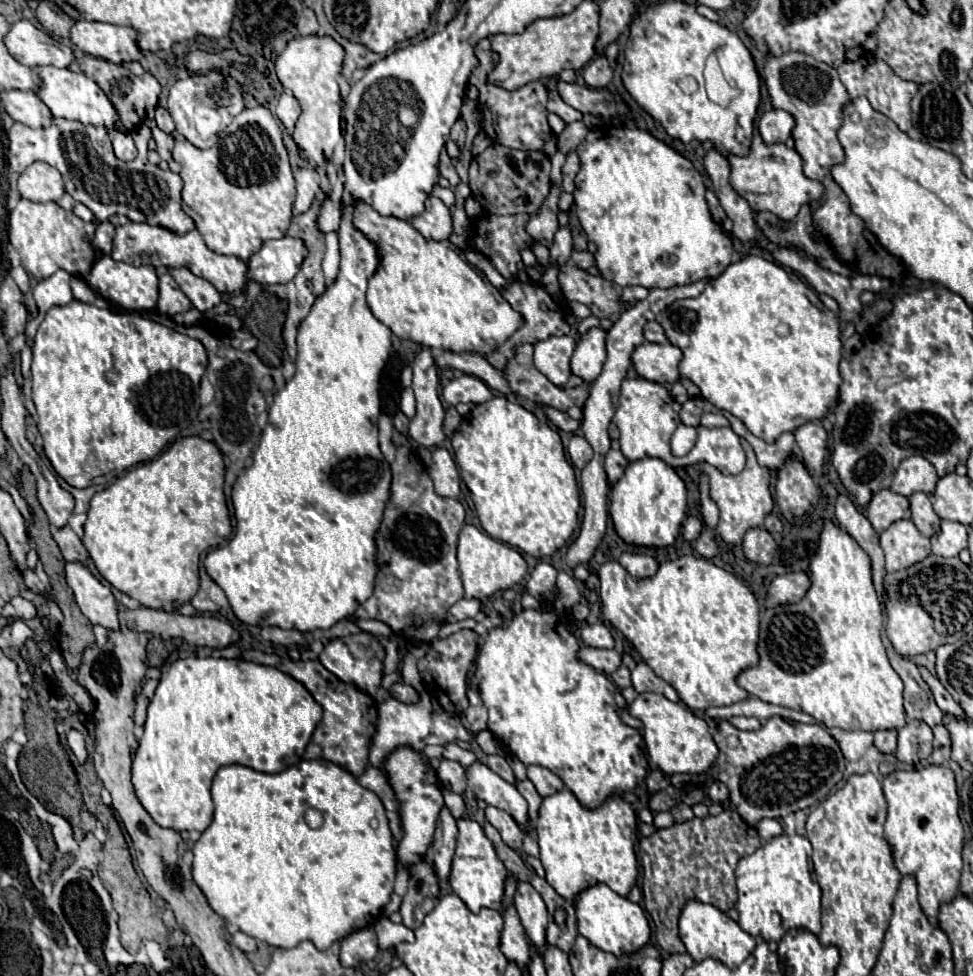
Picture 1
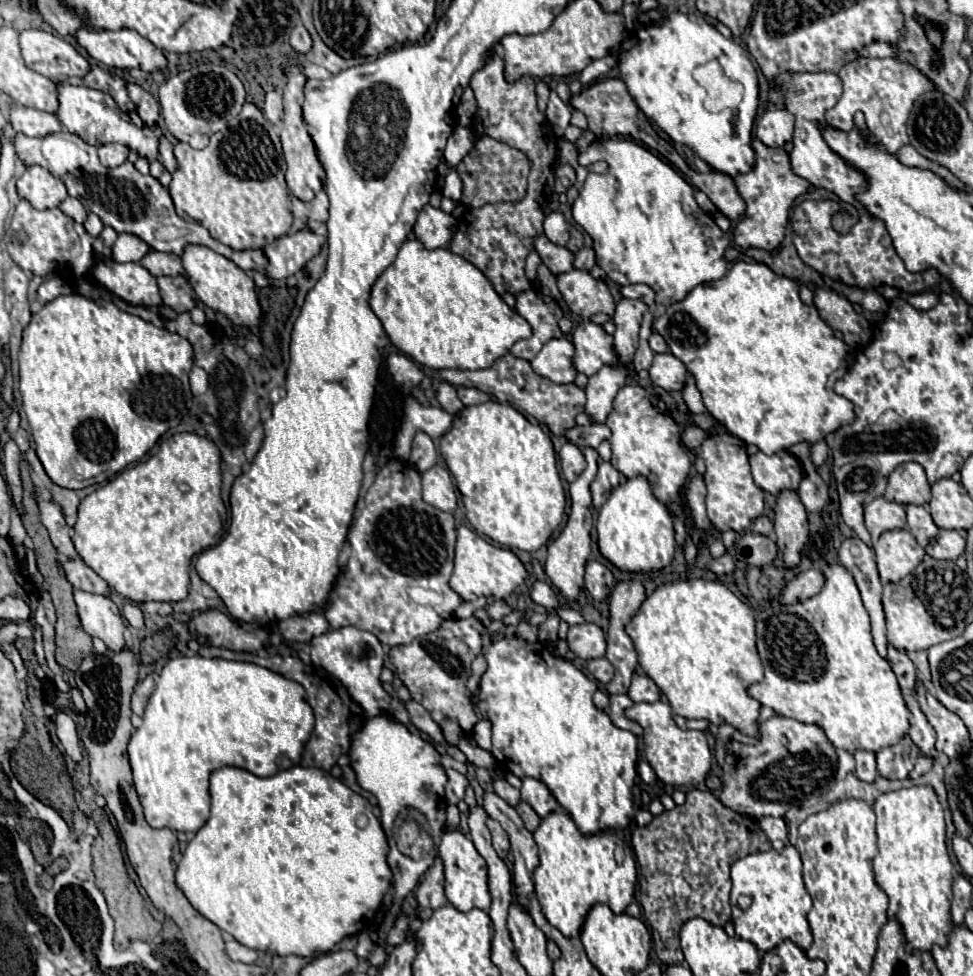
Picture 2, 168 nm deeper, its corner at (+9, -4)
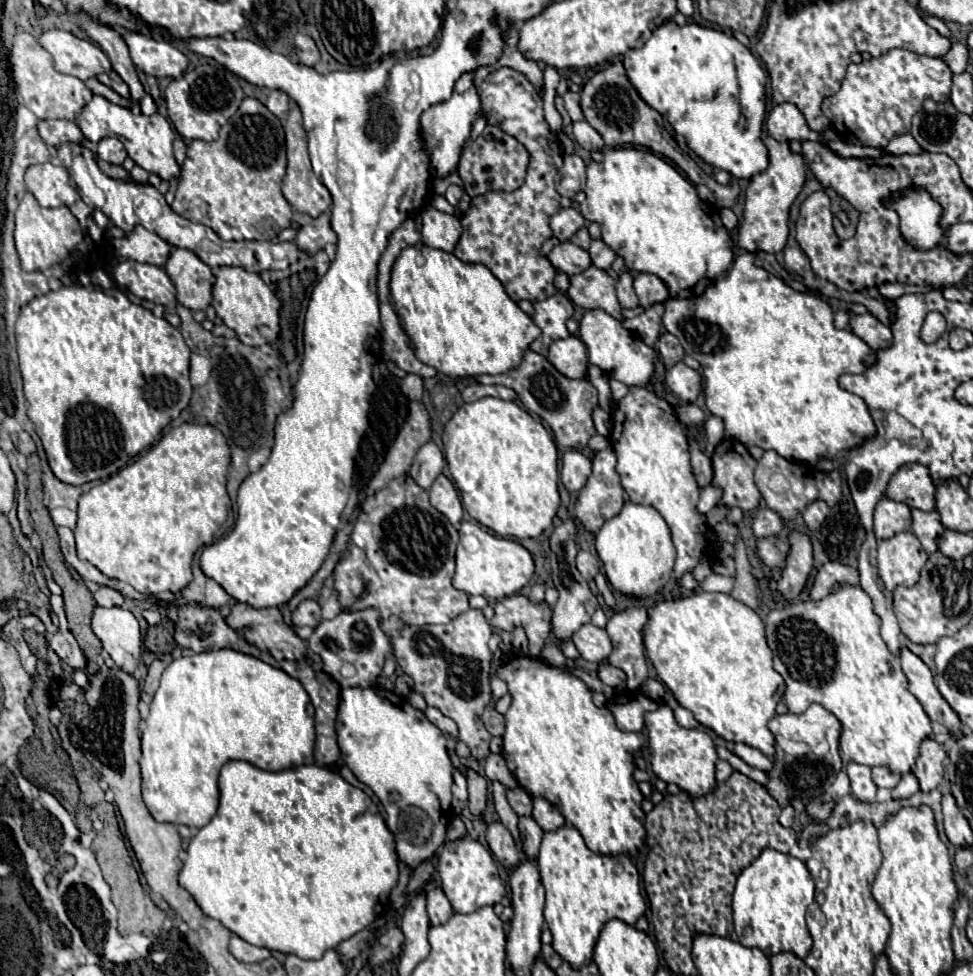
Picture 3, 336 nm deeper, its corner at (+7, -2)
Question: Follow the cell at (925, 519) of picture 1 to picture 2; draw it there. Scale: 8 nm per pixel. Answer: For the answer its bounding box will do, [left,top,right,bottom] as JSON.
[906,505,938,547]

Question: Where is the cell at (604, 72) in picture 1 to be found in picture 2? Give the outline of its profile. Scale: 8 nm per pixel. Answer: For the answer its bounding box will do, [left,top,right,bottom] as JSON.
[580,54,616,85]

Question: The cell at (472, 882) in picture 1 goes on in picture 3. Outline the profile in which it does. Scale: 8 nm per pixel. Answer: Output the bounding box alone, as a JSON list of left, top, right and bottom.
[438,837,506,913]

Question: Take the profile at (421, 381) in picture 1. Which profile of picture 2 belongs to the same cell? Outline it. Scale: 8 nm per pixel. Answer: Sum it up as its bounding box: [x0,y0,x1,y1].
[410,431,436,473]

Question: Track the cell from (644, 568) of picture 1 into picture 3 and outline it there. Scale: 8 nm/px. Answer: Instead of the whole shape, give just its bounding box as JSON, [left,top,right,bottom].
[606,607,648,689]

